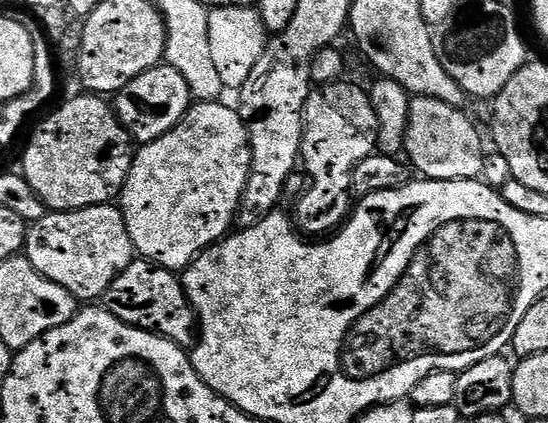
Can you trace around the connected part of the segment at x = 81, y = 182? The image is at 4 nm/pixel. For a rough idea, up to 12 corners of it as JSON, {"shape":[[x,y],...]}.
{"shape":[[97,93],[35,129],[21,176],[50,211],[117,200],[135,148]]}

